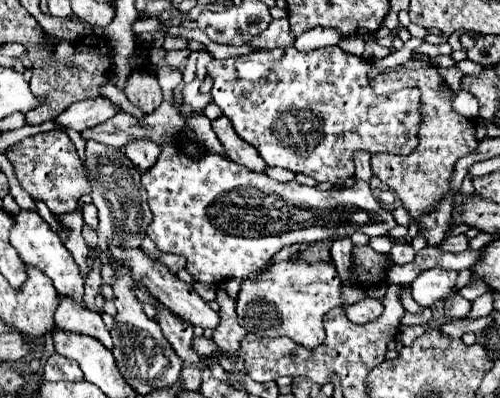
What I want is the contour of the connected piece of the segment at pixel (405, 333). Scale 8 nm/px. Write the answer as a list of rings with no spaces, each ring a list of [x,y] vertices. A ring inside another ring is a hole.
[[[402,325],[400,327],[400,335],[398,339],[402,341],[402,345],[410,345],[414,339],[418,339],[420,335],[424,335],[426,329],[422,325],[414,325],[414,327],[408,327],[408,325]]]

